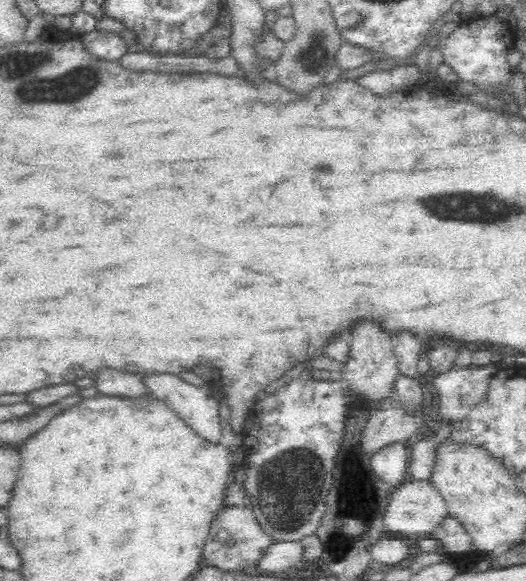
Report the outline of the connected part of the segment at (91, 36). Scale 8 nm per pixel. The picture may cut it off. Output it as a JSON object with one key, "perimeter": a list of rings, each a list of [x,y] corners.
{"perimeter":[[[95,29],[81,35],[86,47],[103,59],[120,59],[129,51],[129,44],[131,44],[125,41],[125,37],[119,31]]]}

